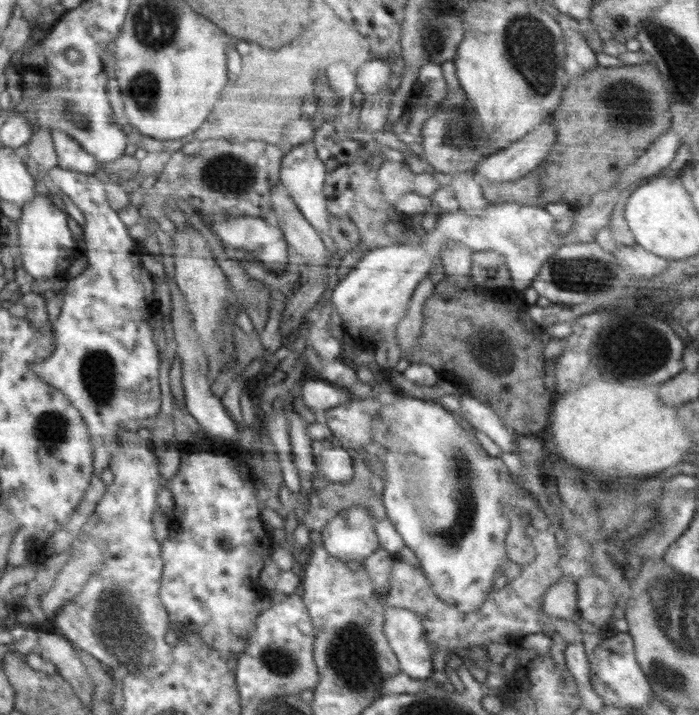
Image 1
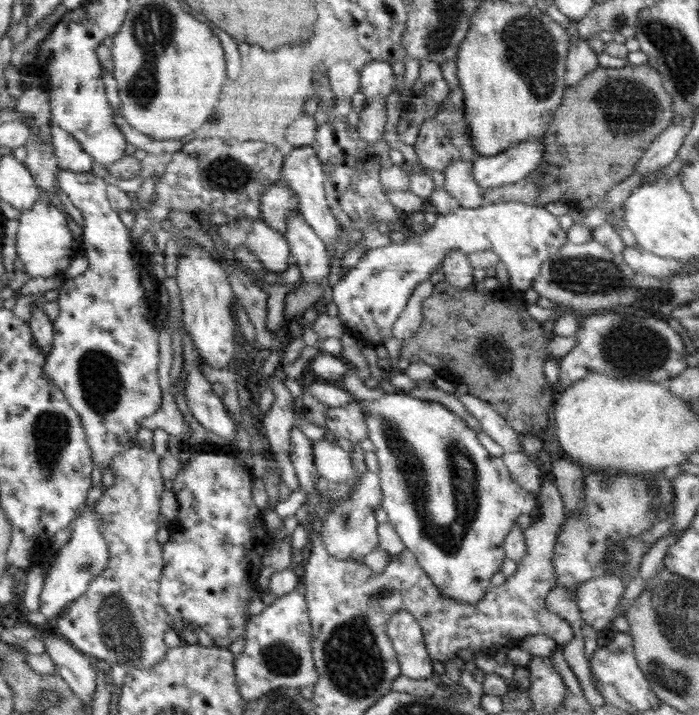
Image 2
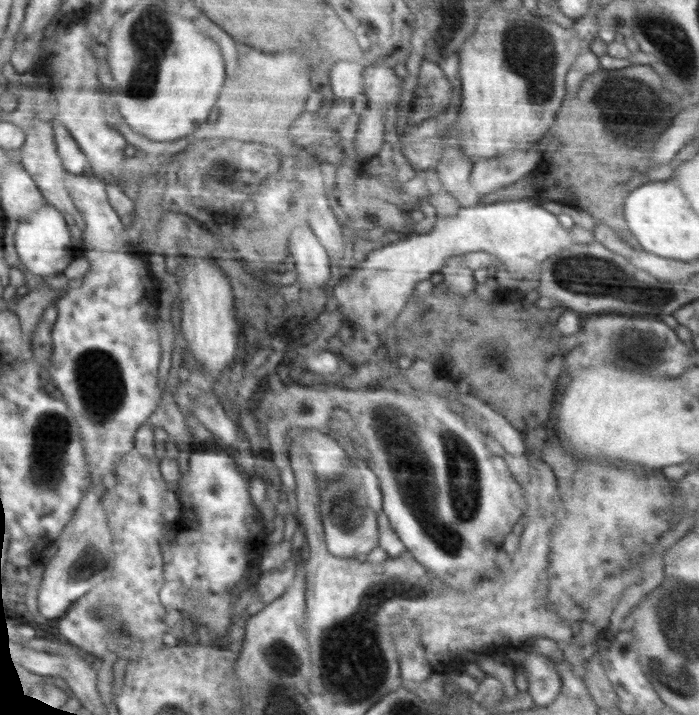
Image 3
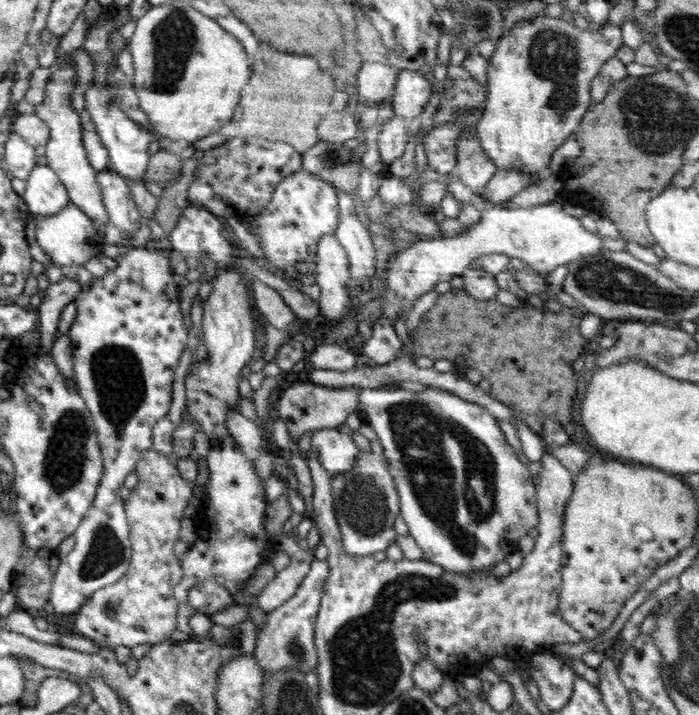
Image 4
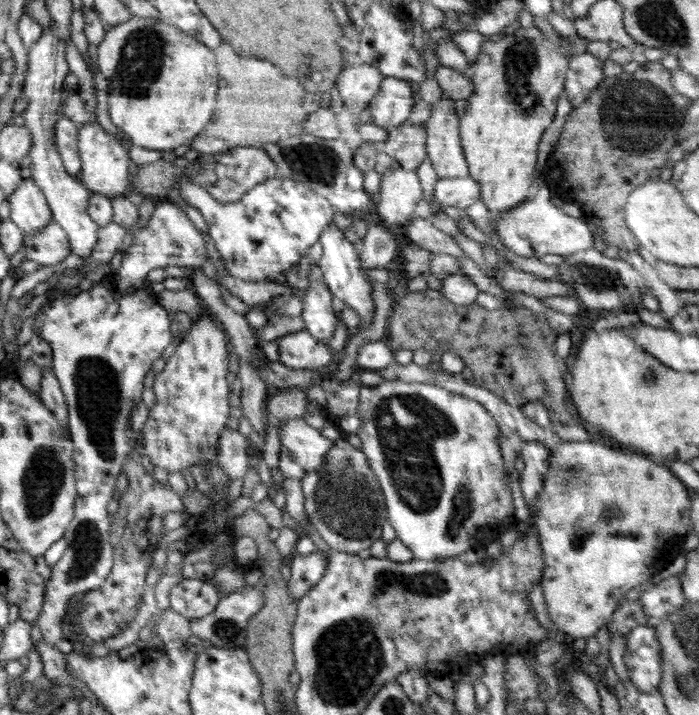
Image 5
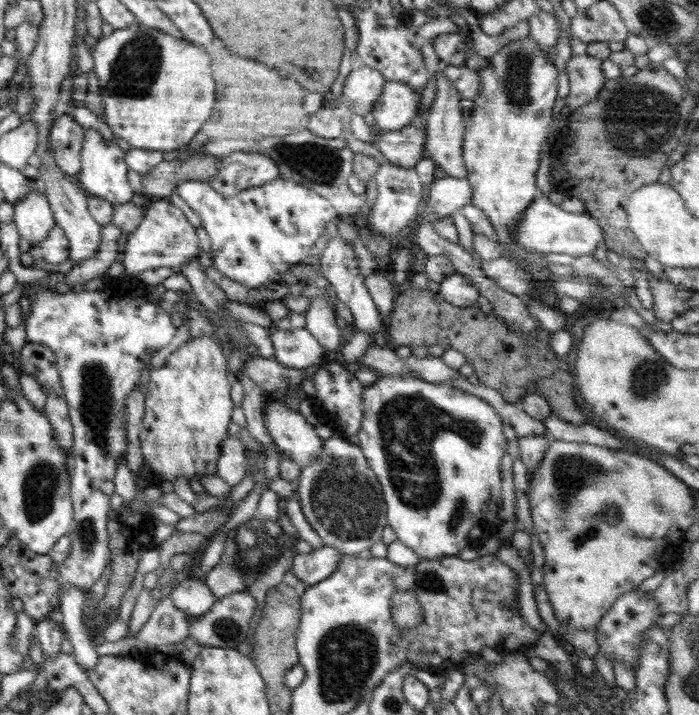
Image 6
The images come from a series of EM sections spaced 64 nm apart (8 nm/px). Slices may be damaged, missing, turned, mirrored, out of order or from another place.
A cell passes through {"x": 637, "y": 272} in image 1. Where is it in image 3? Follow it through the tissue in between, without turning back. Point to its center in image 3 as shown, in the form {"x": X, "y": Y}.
{"x": 668, "y": 270}

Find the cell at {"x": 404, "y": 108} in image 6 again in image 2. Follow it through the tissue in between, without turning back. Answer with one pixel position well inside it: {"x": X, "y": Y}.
{"x": 377, "y": 80}

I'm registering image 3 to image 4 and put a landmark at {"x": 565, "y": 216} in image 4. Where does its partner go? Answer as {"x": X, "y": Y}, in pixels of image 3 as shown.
{"x": 542, "y": 212}

